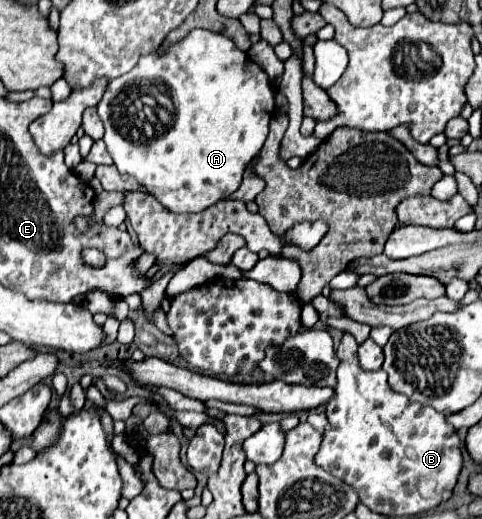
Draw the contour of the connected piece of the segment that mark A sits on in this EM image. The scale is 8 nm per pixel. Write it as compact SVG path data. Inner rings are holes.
M191 30L163 54L149 52L139 58L131 72L111 80L97 104L97 112L105 126L107 152L121 174L137 178L149 194L173 212L201 212L239 188L245 168L261 152L269 134L275 92L261 66L237 50L231 38L209 30ZM145 104L149 104L149 136L145 130Z

